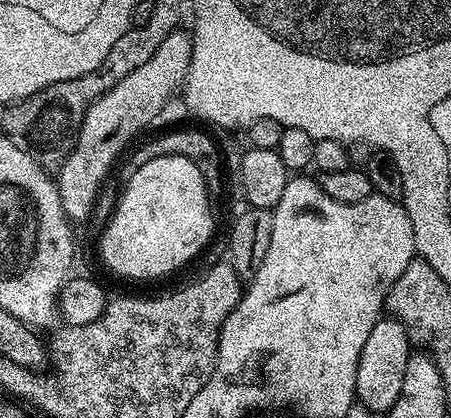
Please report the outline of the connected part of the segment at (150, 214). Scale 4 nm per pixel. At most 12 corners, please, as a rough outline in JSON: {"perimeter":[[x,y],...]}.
{"perimeter":[[197,162],[128,174],[101,237],[106,267],[149,281],[213,237]]}

